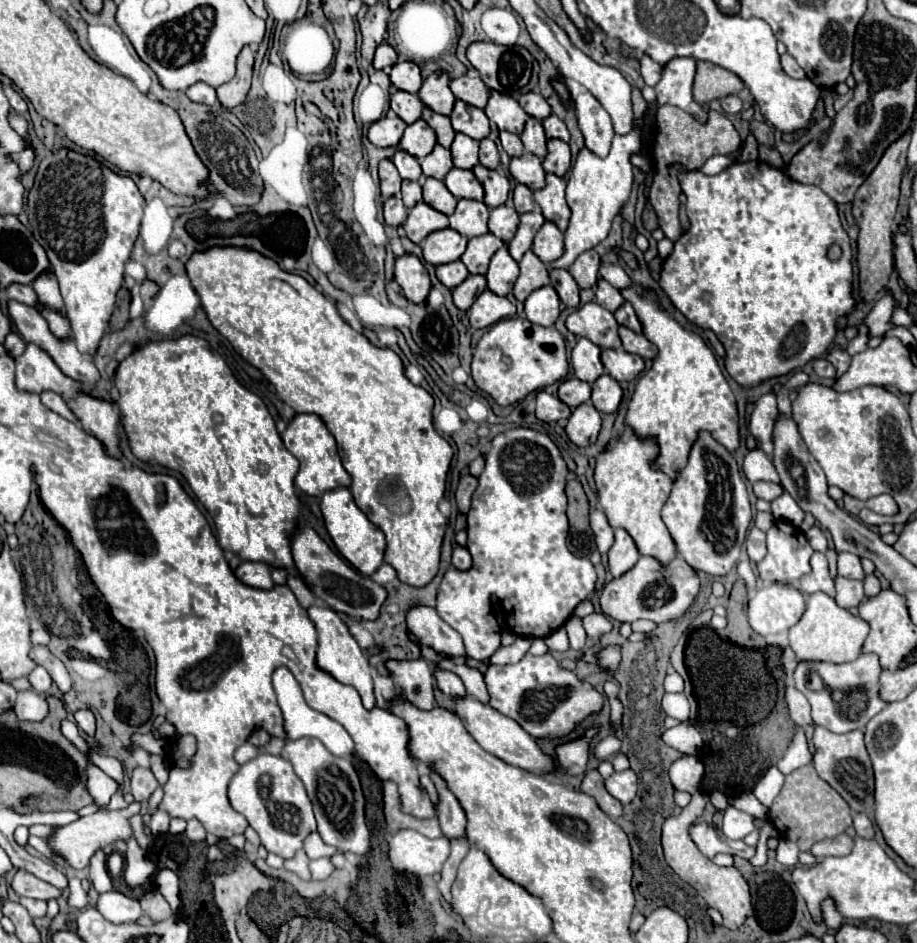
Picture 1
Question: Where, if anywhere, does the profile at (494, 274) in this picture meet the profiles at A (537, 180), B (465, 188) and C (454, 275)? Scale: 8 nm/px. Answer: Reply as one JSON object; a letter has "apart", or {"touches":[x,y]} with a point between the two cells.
{"A":"apart","B":"apart","C":"apart"}

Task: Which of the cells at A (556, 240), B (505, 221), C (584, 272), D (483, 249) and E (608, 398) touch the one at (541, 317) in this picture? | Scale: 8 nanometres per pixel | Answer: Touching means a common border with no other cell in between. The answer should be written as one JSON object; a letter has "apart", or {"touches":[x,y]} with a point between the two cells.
{"A":"apart","B":"apart","C":"apart","D":"apart","E":"apart"}

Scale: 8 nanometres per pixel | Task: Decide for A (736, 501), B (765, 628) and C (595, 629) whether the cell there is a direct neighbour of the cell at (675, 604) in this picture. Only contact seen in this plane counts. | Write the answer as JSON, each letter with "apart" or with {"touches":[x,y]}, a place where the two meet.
{"A":{"touches":[687,562]},"B":"apart","C":{"touches":[605,615]}}

